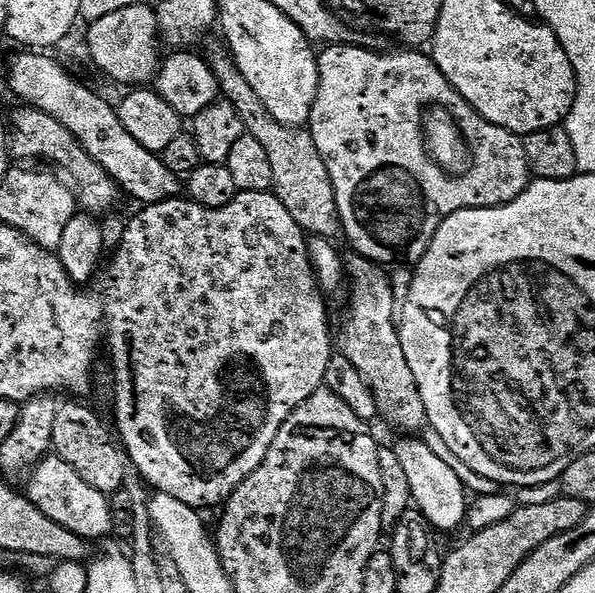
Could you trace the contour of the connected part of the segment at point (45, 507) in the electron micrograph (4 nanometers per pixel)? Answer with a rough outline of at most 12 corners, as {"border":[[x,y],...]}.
{"border":[[57,455],[25,495],[57,526],[89,542],[114,533],[108,493]]}

